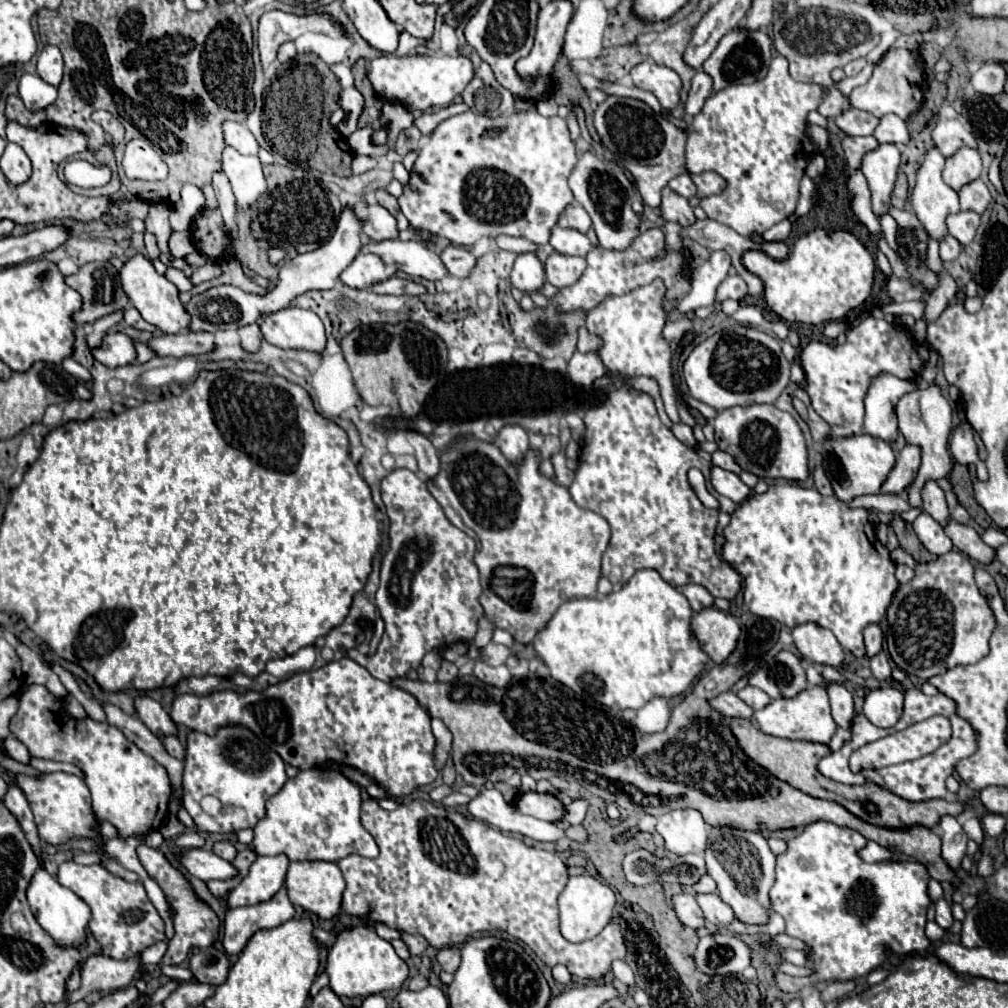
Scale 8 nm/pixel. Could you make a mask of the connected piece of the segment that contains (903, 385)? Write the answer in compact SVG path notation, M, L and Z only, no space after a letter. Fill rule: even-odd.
M893 375L873 379L865 397L865 433L893 443L897 439L895 403L901 395L911 393L913 389L915 385L911 381L901 381Z

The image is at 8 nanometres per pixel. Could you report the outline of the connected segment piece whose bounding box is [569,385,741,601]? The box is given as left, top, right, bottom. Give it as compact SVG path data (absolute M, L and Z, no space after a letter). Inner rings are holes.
M627 385L611 391L605 403L601 403L599 407L588 408L584 416L587 431L579 453L581 463L575 471L569 493L579 507L599 513L603 519L607 519L611 527L611 543L603 555L603 577L607 577L611 583L627 583L637 569L655 569L663 577L663 581L677 589L687 583L697 583L703 585L713 597L723 597L731 601L741 589L741 575L731 565L723 565L721 561L721 595L715 595L717 579L711 577L711 559L717 557L717 511L707 509L697 499L687 481L687 471L691 467L697 467L705 475L707 491L721 503L721 509L733 513L737 505L731 499L719 495L709 483L711 465L705 459L701 459L693 447L683 445L673 435L673 431L661 423L655 411L655 403L647 393L631 391ZM655 475L663 475L663 481L655 483ZM675 475L683 475L683 489L675 489Z

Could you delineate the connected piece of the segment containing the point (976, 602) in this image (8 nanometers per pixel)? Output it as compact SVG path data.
M949 551L941 555L937 561L921 563L915 567L915 579L901 585L893 595L893 601L887 609L887 647L891 659L903 669L907 675L917 675L927 681L937 673L943 673L955 665L977 663L989 653L989 637L997 627L991 609L987 607L987 599L979 593L973 579L975 567L969 563L969 557L961 551Z

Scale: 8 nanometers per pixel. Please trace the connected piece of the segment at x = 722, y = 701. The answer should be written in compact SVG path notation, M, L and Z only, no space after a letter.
M731 691L715 697L711 701L711 707L717 709L719 713L723 713L725 717L741 717L741 719L749 719L749 721L753 719L753 709Z

